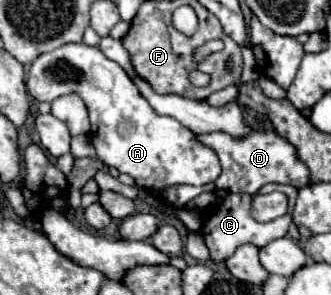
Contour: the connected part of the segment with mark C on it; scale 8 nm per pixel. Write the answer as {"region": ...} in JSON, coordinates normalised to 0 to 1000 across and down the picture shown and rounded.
{"region":[[[807,624],[782,644],[782,658],[813,658],[813,651],[855,651],[873,671],[873,705],[867,725],[819,746],[819,753],[776,753],[764,746],[752,705],[758,705],[758,664],[752,658],[704,658],[692,651],[656,698],[644,719],[631,719],[613,746],[613,766],[601,780],[601,793],[619,814],[619,834],[637,854],[637,881],[644,888],[680,888],[698,861],[710,861],[710,834],[734,834],[734,827],[770,827],[782,841],[807,834],[807,820],[825,820],[831,807],[855,807],[867,793],[867,766],[879,759],[879,725],[885,725],[885,698],[891,698],[891,671],[897,671],[897,637],[891,631],[861,631],[861,624]]]}

